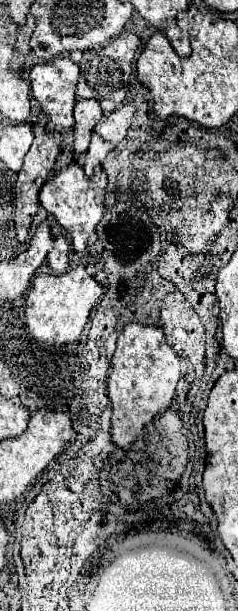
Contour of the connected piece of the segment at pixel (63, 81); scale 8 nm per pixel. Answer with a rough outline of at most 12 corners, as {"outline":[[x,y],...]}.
{"outline":[[68,58],[30,70],[50,132],[74,126],[80,68]]}

